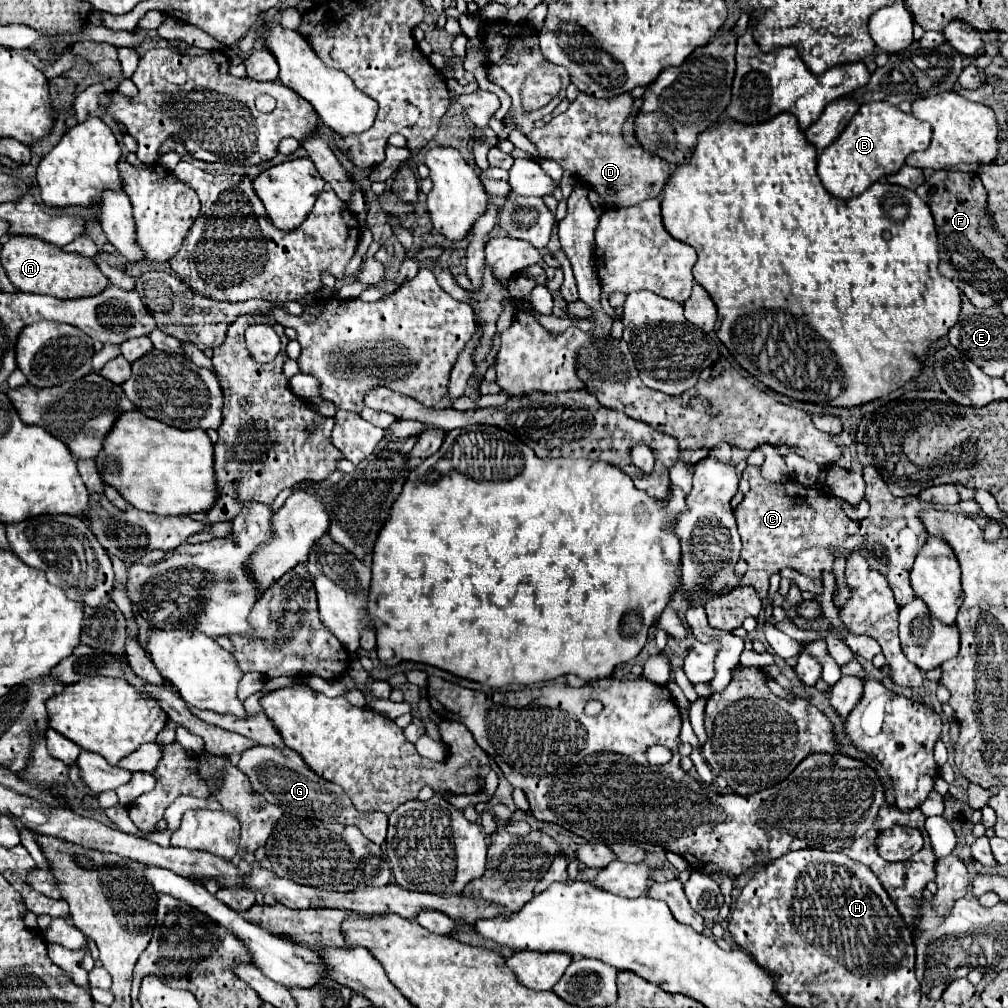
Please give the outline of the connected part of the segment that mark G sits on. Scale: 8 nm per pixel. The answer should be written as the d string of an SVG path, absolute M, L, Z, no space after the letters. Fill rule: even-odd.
M254 746L246 750L238 762L238 768L250 778L254 790L262 794L268 802L278 804L284 812L302 816L302 818L314 818L322 822L336 822L336 824L354 824L362 830L362 834L372 840L374 844L382 844L386 838L386 826L388 816L384 812L358 812L342 786L324 780L314 770L306 766L302 756L290 748L272 748L272 746Z

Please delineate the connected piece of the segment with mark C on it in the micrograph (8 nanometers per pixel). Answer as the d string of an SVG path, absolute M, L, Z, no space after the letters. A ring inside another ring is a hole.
M746 466L742 478L750 482L750 490L742 504L734 510L734 516L748 572L742 576L738 586L752 586L760 600L764 600L768 594L768 580L778 572L778 568L792 568L812 580L822 580L824 572L832 572L836 556L842 554L846 558L850 552L860 552L874 570L886 576L898 606L906 606L906 602L916 598L908 574L916 554L928 538L924 524L918 520L922 504L914 496L892 496L872 466L864 466L866 500L870 504L870 514L864 520L850 520L844 508L838 506L838 496L826 494L822 486L806 486L794 480L768 482L764 480L760 466ZM792 492L816 494L798 496Z

